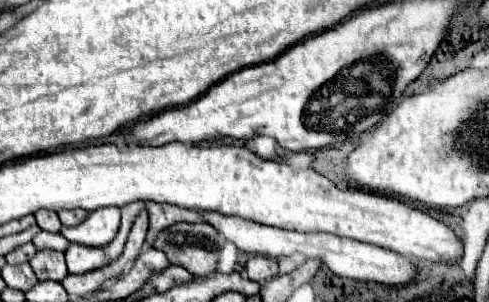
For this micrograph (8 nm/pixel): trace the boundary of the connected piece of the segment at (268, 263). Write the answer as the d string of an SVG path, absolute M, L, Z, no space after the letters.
M256 255L246 263L246 271L252 281L262 283L262 279L272 279L278 275L278 261L270 259L270 257Z

